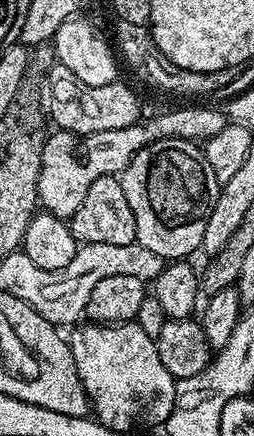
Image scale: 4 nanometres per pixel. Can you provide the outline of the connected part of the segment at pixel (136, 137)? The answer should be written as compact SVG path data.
M178 108L175 112L162 112L151 120L145 120L120 130L100 130L87 136L61 130L51 131L46 137L46 145L42 147L39 205L56 218L69 221L76 210L80 210L84 194L88 194L88 186L92 186L92 182L101 176L121 174L130 165L130 159L144 146L164 138L205 142L220 134L222 127L228 123L225 115L214 108Z

